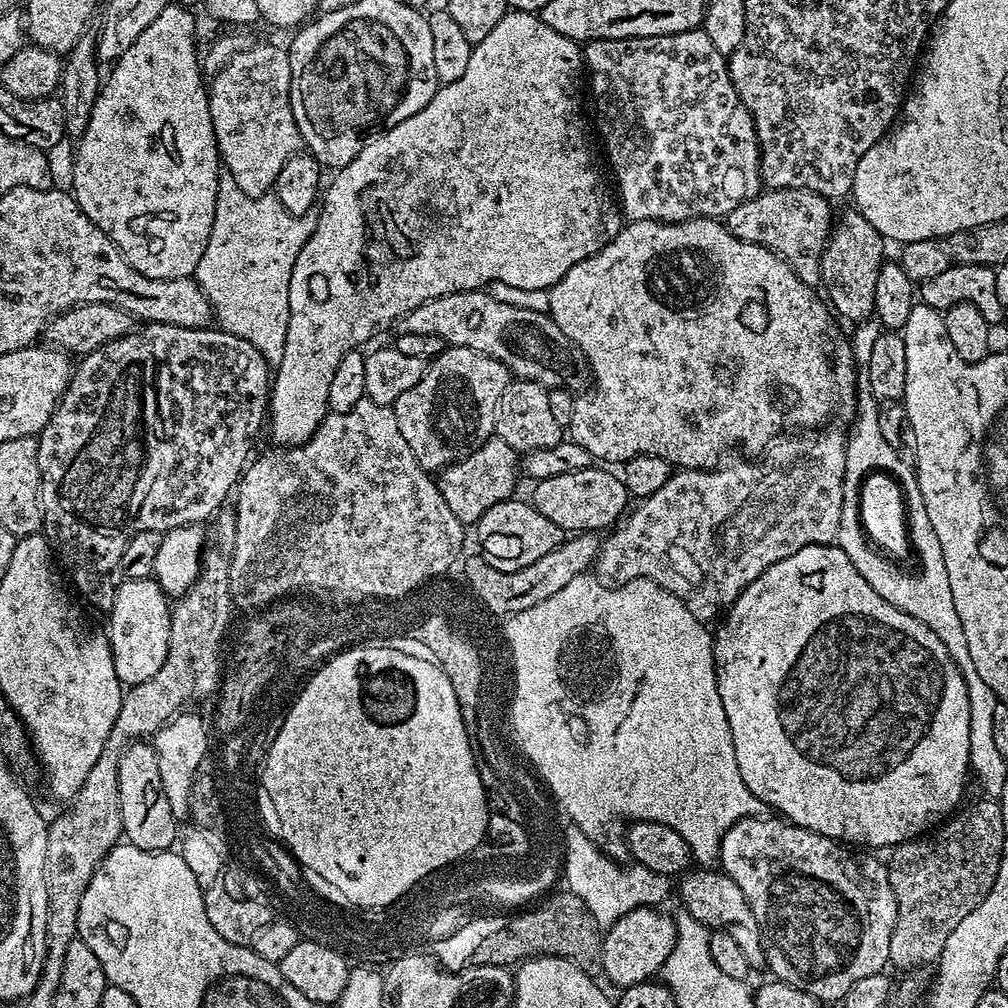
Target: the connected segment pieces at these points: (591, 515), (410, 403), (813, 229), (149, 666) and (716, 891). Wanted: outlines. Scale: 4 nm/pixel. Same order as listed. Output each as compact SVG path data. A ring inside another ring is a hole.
M593 466L539 481L535 485L536 493L530 496L531 503L568 534L611 529L625 515L630 497L615 471L603 472L600 468L603 467Z
M445 347L425 367L418 384L410 386L410 390L406 390L406 394L401 394L390 406L396 416L398 430L402 438L406 438L406 446L410 446L418 466L422 466L429 474L439 473L459 460L477 442L487 440L494 429L494 410L498 406L498 398L502 398L502 390L506 390L509 379L508 367L486 353L475 352L469 348Z
M768 188L741 200L726 217L726 226L738 238L760 244L778 253L798 274L804 284L815 285L818 280L820 255L832 235L834 215L829 197L801 188Z
M152 578L124 580L116 590L110 616L112 616L112 632L110 631L112 657L121 685L141 684L154 678L154 674L162 670L162 662L166 662L172 621L170 602L161 591L160 585Z
M723 870L696 871L689 871L678 884L678 898L680 894L680 900L684 903L683 911L709 930L728 932L730 938L734 938L734 942L738 942L738 947L746 954L751 967L763 969L766 964L766 940L742 890L738 890L737 882L729 878Z

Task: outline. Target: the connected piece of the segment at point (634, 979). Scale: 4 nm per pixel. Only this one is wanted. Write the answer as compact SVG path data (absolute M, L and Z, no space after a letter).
M640 907L632 909L618 918L603 933L602 966L603 979L617 984L617 989L623 990L651 981L652 976L663 969L664 962L676 941L676 924L670 915L663 916L662 911L655 907Z

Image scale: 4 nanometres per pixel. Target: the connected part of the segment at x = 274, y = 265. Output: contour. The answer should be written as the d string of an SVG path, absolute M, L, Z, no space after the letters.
M226 170L221 171L218 198L214 206L214 226L210 230L206 250L202 250L202 258L196 267L194 279L211 304L211 315L220 331L242 338L248 348L259 350L272 366L282 362L282 350L286 346L286 330L290 322L292 267L315 225L315 215L290 214L277 202L275 195L255 197L242 194L232 175Z

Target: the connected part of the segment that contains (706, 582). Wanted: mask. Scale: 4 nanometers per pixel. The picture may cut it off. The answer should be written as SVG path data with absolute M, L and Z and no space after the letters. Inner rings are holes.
M804 430L797 440L781 439L767 449L765 460L744 458L748 460L725 463L715 470L673 471L658 494L637 503L640 505L601 539L594 563L595 579L609 586L629 584L638 578L658 582L658 586L683 600L694 618L709 622L731 608L740 592L774 562L798 554L806 546L832 544L840 534L848 446L844 432L824 431L828 430Z

